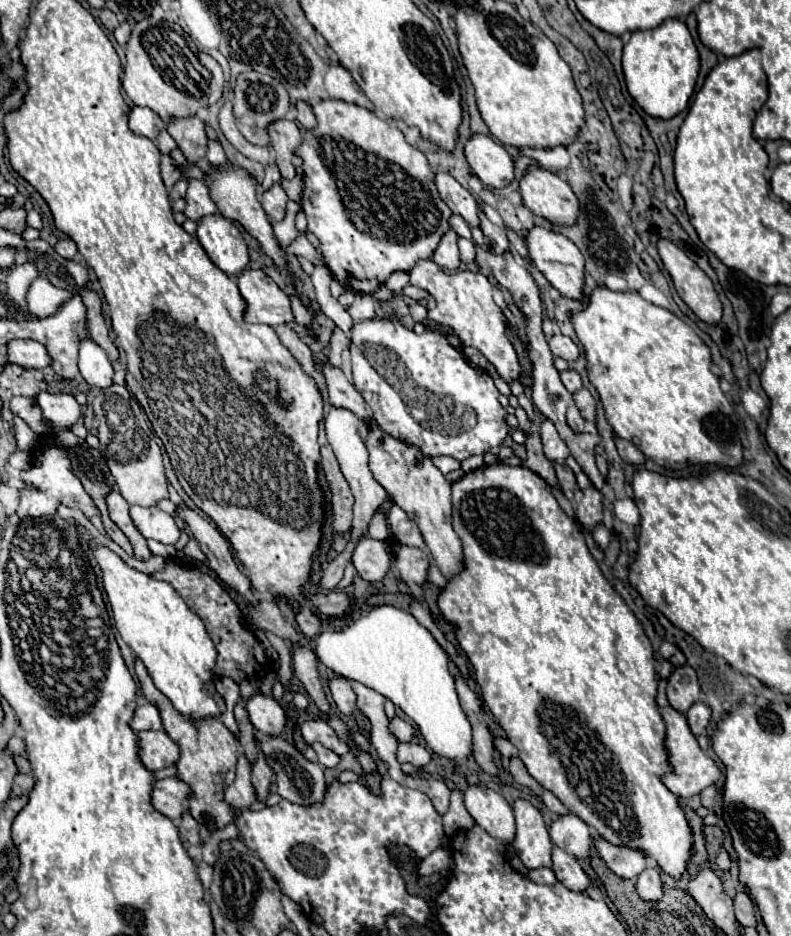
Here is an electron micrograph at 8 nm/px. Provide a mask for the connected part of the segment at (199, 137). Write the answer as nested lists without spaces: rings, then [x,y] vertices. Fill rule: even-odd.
[[[197,116],[191,118],[171,118],[165,124],[167,132],[175,138],[177,146],[183,150],[191,164],[197,164],[206,157],[208,137],[205,123]]]

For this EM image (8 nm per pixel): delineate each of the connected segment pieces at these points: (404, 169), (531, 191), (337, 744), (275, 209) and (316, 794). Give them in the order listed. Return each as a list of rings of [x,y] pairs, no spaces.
[[[321,100],[311,104],[311,108],[317,126],[303,132],[303,142],[295,150],[295,156],[303,160],[301,170],[305,194],[301,198],[301,208],[307,216],[309,232],[321,242],[317,250],[325,258],[331,274],[341,284],[351,286],[361,294],[371,294],[391,272],[409,272],[415,260],[431,258],[443,232],[449,230],[447,220],[451,210],[435,188],[433,170],[425,154],[411,146],[399,128],[377,118],[375,112],[343,100]]]
[[[533,164],[519,180],[519,194],[523,204],[537,216],[565,226],[575,224],[579,202],[571,186],[559,174]]]
[[[307,720],[307,722],[301,724],[299,732],[301,732],[301,736],[303,736],[303,740],[307,744],[319,742],[321,746],[325,746],[327,750],[331,750],[331,752],[335,752],[339,756],[343,756],[343,754],[349,752],[347,744],[343,744],[343,740],[339,740],[335,736],[335,732],[323,720]]]
[[[273,184],[267,192],[263,192],[261,204],[263,204],[263,208],[265,208],[271,222],[283,220],[285,212],[287,212],[287,194],[281,188],[281,184]]]
[[[267,736],[265,740],[257,740],[257,742],[259,742],[259,752],[265,756],[269,768],[275,774],[273,782],[277,786],[277,794],[283,800],[289,800],[289,802],[301,804],[301,806],[311,806],[311,804],[323,802],[323,794],[325,794],[327,786],[325,786],[325,778],[323,778],[323,768],[317,762],[307,760],[293,744],[289,744],[281,736]]]

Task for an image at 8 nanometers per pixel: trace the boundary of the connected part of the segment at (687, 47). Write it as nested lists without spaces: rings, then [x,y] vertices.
[[[671,18],[653,30],[633,32],[629,44],[623,48],[623,74],[625,74],[627,92],[631,94],[635,104],[653,118],[669,120],[689,106],[689,98],[693,96],[693,90],[695,90],[697,72],[699,72],[699,54],[683,20]]]

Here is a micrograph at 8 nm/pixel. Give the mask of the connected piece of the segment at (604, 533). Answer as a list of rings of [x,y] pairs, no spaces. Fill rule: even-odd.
[[[602,524],[596,526],[594,530],[592,535],[596,545],[602,550],[606,549],[612,538],[611,531]]]

